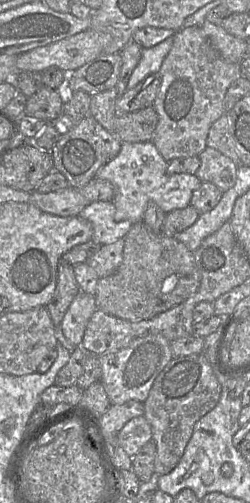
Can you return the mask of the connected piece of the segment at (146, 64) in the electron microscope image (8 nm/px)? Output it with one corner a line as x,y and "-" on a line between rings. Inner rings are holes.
173,36
168,37
151,48
142,48
140,61
133,70
126,89
130,90
137,86
147,76
157,74
165,57
168,55
172,44

